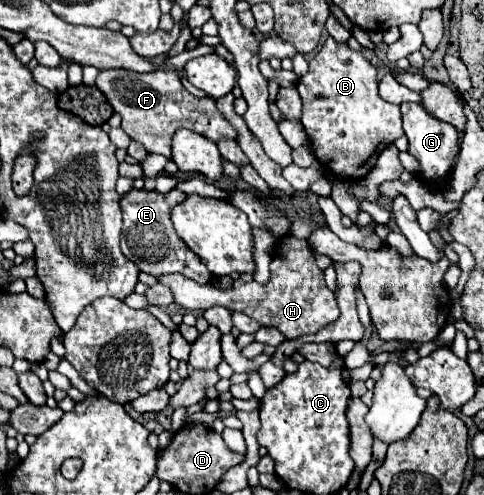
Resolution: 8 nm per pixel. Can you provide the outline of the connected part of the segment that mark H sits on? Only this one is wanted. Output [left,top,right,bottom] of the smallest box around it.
[159,234,339,340]

